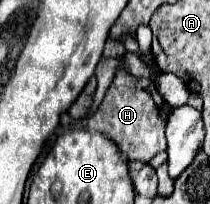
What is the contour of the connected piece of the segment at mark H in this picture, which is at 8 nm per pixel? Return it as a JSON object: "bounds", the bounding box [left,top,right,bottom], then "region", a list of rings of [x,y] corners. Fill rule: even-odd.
{"bounds":[88,66,170,164],"region":[[[118,66],[116,76],[106,92],[104,102],[88,118],[88,128],[92,132],[108,134],[116,144],[120,144],[122,152],[130,160],[140,160],[142,164],[148,164],[158,152],[166,150],[166,138],[164,128],[168,120],[170,108],[162,108],[164,100],[160,98],[154,82],[150,78],[134,78],[126,66]]]}

